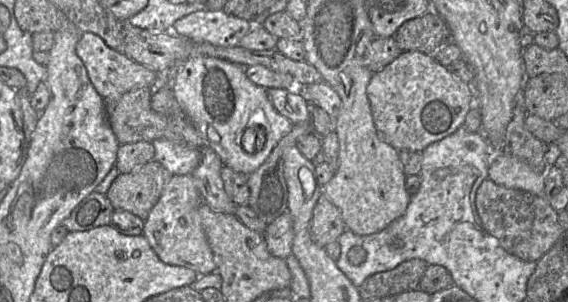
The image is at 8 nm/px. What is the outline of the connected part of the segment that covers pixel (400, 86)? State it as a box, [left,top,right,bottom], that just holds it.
[366,51,475,153]

